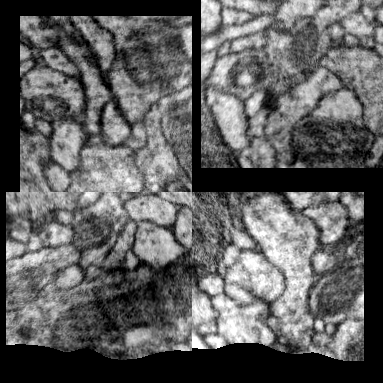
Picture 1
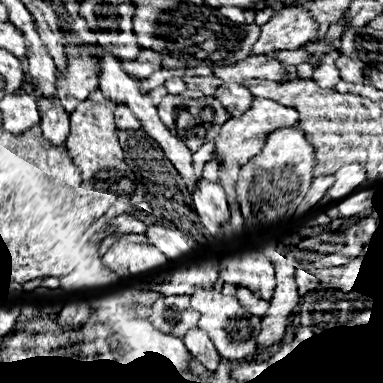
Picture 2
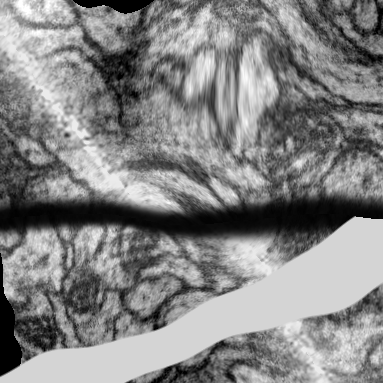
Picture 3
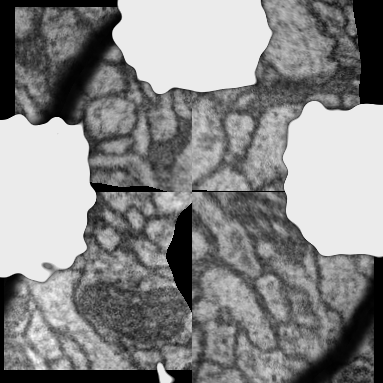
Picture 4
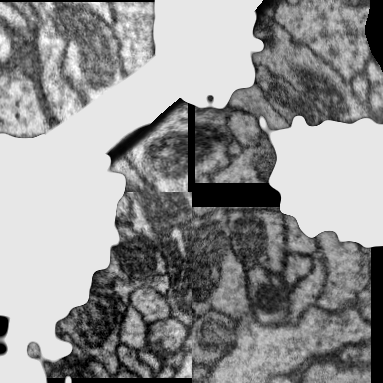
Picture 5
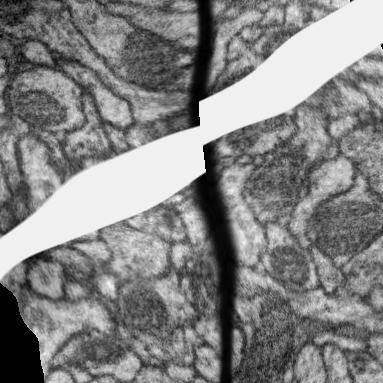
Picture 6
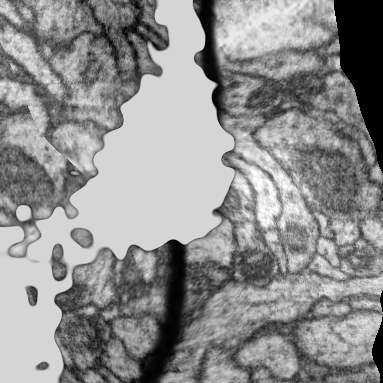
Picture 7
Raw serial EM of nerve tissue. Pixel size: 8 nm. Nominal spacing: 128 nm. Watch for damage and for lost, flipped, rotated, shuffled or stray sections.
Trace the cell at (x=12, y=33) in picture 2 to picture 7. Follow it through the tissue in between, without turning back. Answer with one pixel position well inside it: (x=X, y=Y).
(x=9, y=90)

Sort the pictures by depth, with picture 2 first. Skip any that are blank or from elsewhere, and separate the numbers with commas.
2, 1, 6, 3, 7, 5, 4

